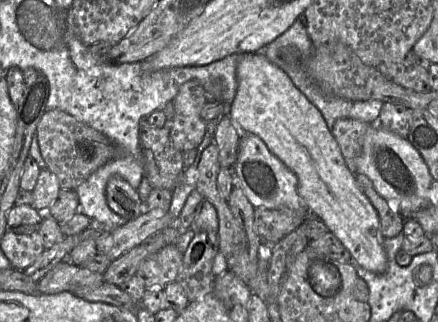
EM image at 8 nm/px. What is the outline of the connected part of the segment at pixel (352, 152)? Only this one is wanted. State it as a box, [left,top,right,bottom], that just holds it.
[331,118,372,174]

